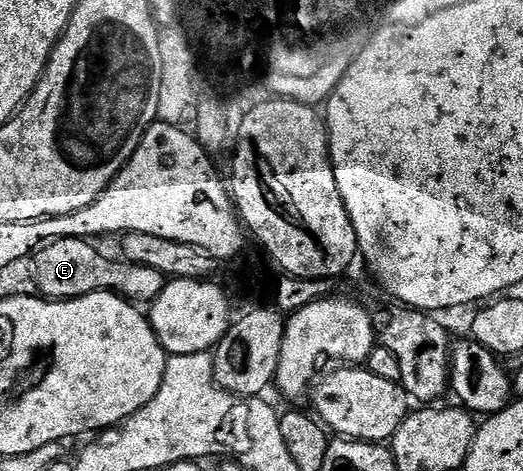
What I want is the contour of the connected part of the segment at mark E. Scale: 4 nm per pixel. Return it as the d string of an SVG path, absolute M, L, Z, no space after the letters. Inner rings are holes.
M60 239L35 253L33 265L37 292L51 301L71 301L105 291L117 293L131 303L153 303L168 280L160 271L152 271L152 267L104 259L101 248L86 239Z

